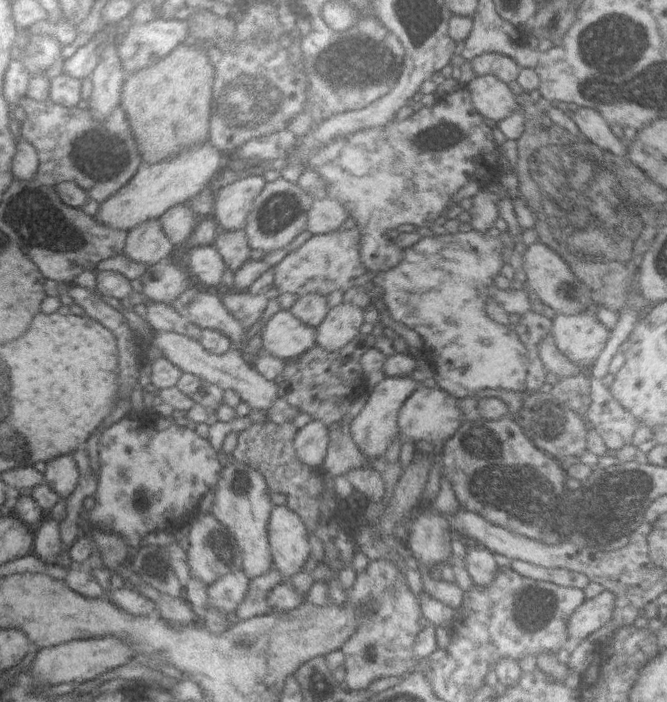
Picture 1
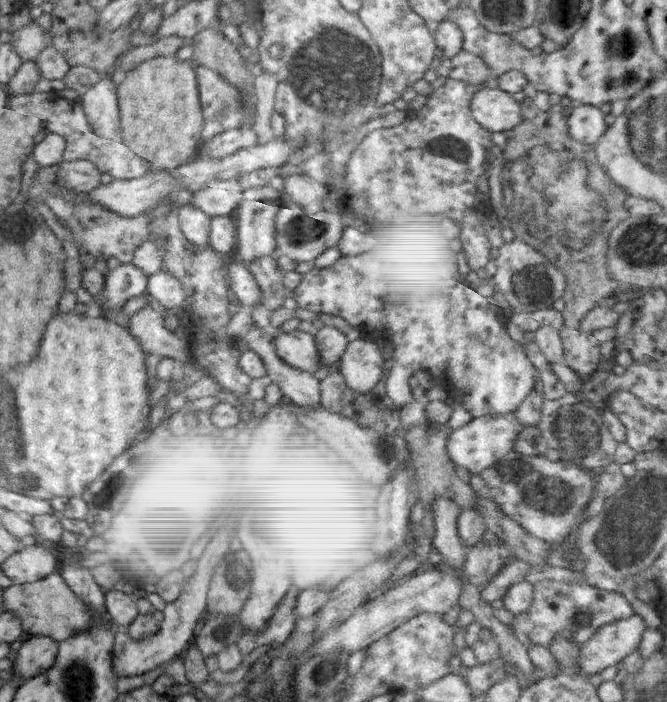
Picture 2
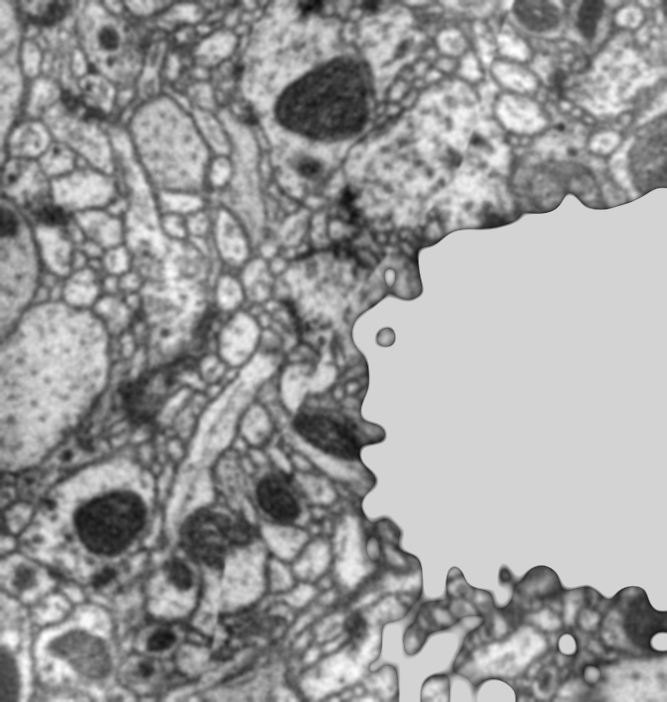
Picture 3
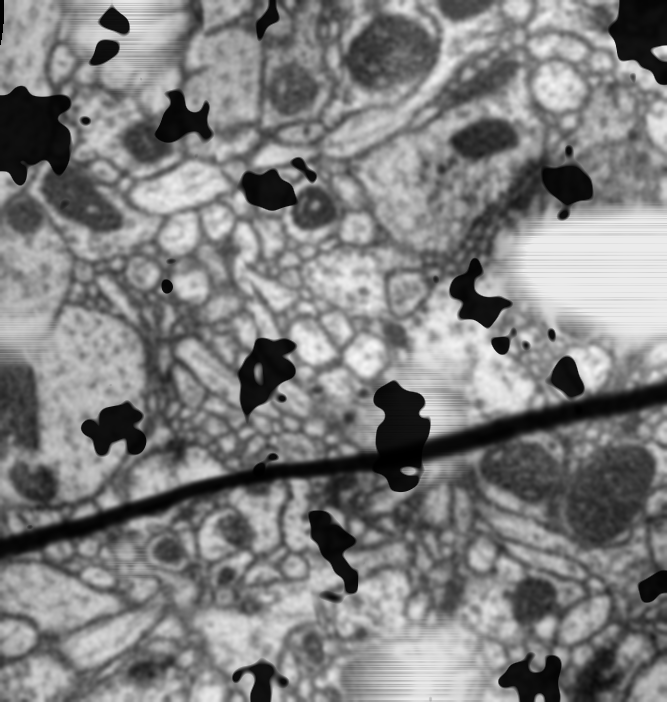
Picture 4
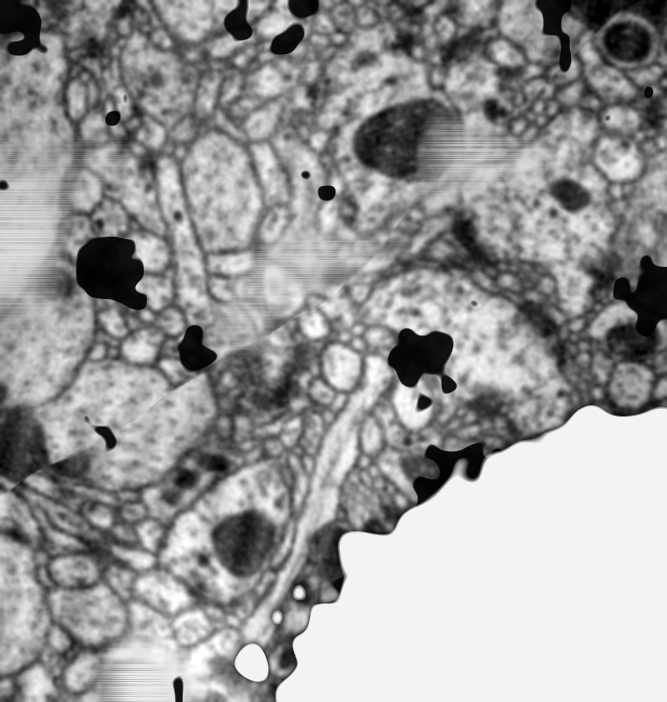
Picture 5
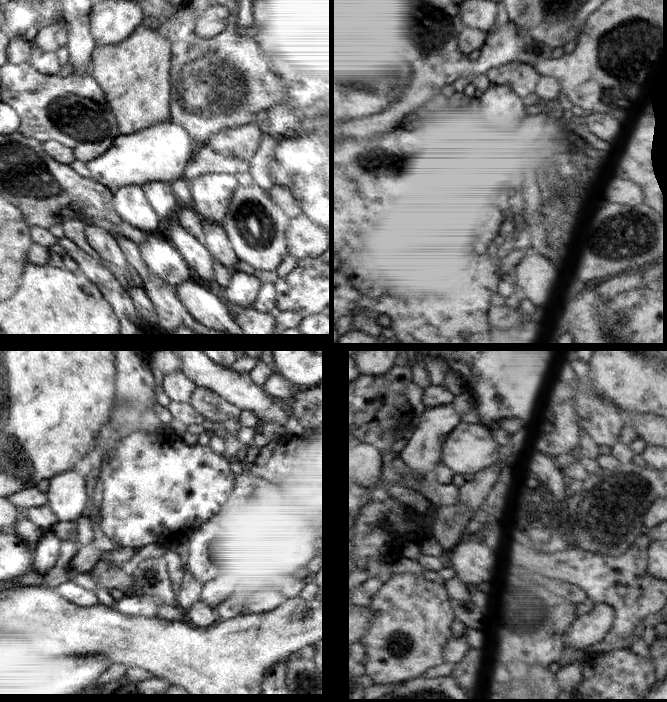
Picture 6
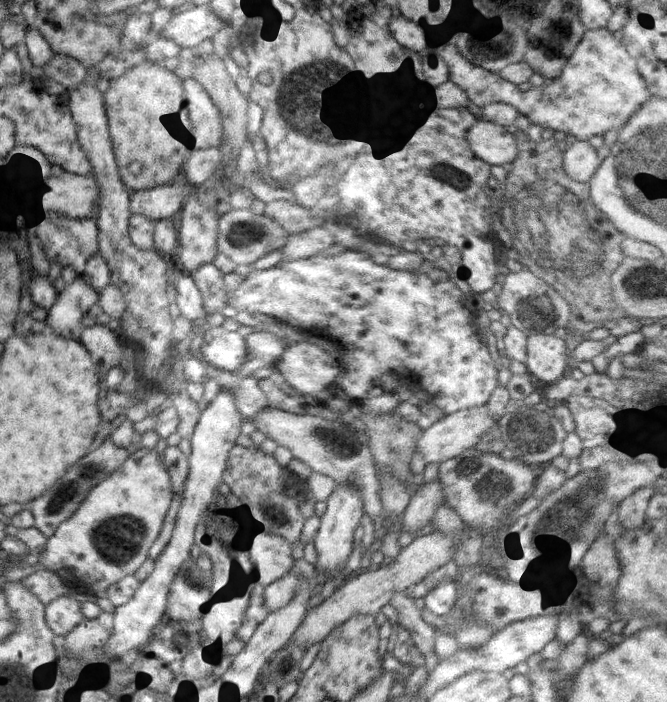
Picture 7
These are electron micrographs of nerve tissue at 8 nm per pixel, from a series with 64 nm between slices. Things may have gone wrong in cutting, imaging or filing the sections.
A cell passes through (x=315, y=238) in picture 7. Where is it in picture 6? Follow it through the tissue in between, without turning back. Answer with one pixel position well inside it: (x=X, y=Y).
(x=306, y=239)

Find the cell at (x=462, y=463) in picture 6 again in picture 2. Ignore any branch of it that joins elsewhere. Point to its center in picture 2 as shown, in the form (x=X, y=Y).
(x=483, y=443)

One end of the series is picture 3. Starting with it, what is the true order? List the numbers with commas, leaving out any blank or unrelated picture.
3, 5, 7, 2, 4, 1, 6

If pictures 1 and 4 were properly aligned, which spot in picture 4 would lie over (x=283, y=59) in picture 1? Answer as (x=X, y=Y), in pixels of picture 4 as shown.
(x=324, y=50)

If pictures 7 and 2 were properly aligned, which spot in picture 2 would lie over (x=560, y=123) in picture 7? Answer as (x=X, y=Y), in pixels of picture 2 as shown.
(x=569, y=88)

